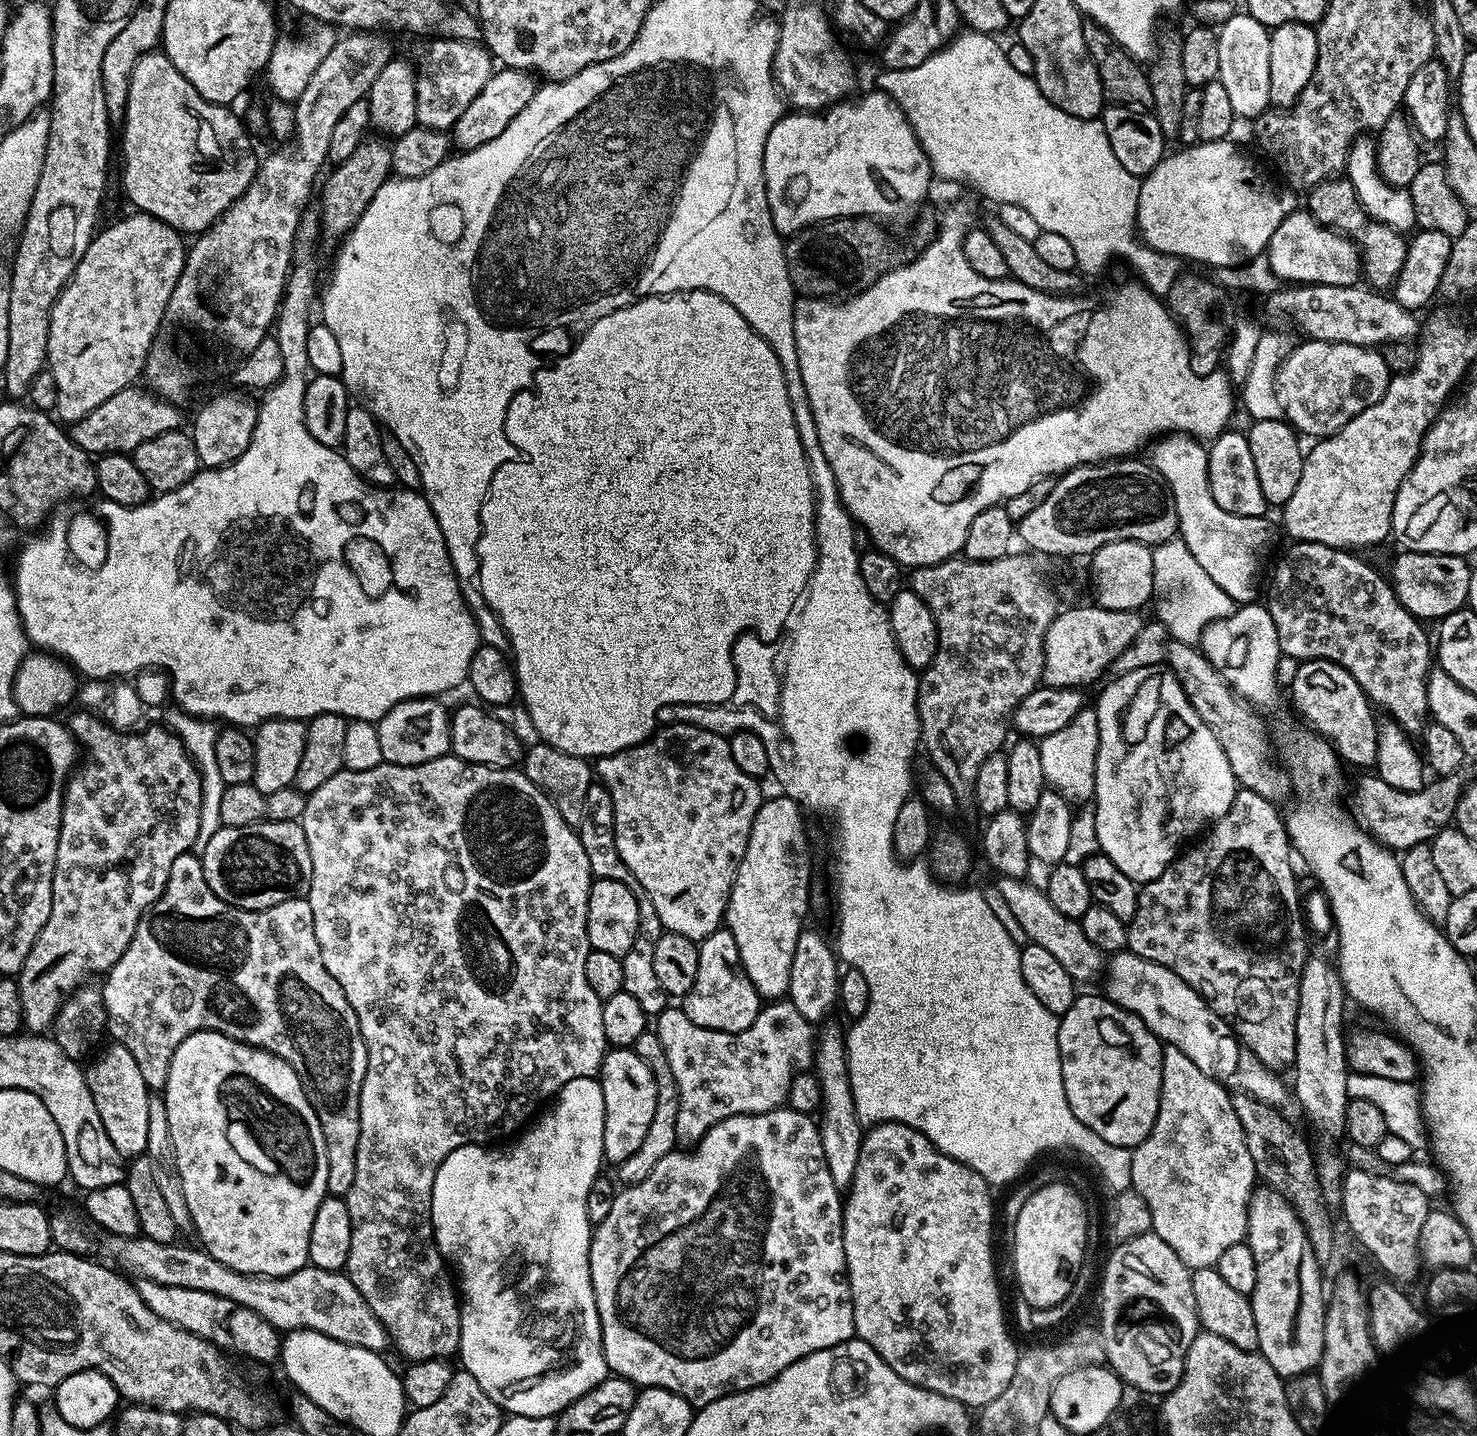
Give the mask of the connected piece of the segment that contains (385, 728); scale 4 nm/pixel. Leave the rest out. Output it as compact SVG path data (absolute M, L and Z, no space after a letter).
M429 697L407 700L392 707L380 721L377 721L378 742L381 743L385 763L420 765L422 762L447 755L451 751L449 746L450 714L440 703L442 702Z

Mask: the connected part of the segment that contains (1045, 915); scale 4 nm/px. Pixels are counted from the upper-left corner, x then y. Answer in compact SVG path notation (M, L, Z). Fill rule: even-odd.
M1000 876L995 881L994 887L1000 891L1002 898L1006 898L1006 906L1010 906L1010 914L1018 918L1018 926L1021 933L1027 937L1031 943L1044 947L1051 956L1065 968L1066 974L1077 982L1092 980L1101 975L1106 968L1106 956L1086 938L1086 933L1082 931L1079 920L1066 918L1053 904L1050 903L1047 891L1043 887L1035 888L1024 878L1012 876Z

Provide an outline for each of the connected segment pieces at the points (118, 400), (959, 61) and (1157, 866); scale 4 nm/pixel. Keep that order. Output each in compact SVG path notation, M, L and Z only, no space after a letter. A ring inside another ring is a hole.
M133 386L118 390L114 398L106 398L102 406L90 410L86 418L71 425L70 435L82 451L93 458L107 456L109 452L130 454L142 442L150 442L150 438L158 438L167 432L175 432L181 427L180 411L171 400L164 400L147 387Z
M971 30L961 31L953 36L943 48L937 50L930 58L926 58L926 62L922 62L922 66L910 66L906 70L884 68L881 76L876 80L875 87L890 98L894 98L894 102L898 102L898 106L906 114L912 129L916 131L916 137L924 147L924 153L932 167L933 177L939 178L941 181L958 180L962 184L971 185L983 199L985 196L986 199L993 200L993 205L996 206L1013 204L1024 207L1038 221L1038 226L1043 231L1062 234L1062 238L1070 241L1070 246L1074 246L1076 268L1081 273L1100 272L1115 256L1121 256L1122 259L1128 260L1129 266L1141 276L1137 277L1155 296L1167 297L1170 286L1174 286L1174 282L1182 274L1182 268L1180 268L1182 261L1180 257L1167 256L1138 239L1137 233L1134 231L1134 221L1138 208L1140 180L1134 174L1130 174L1130 170L1123 168L1118 162L1117 156L1114 155L1114 150L1110 150L1110 138L1106 138L1103 119L1083 120L1066 114L1066 110L1058 110L1058 106L1054 106L1054 102L1050 102L1050 98L1046 98L1046 94L1042 94L1042 90L1032 76L1020 74L1010 66L1005 49L996 40L998 39L995 35Z
M1155 664L1112 678L1101 690L1094 709L1098 722L1094 803L1099 851L1108 856L1126 878L1143 886L1172 865L1183 840L1191 841L1230 810L1238 791L1234 770L1230 770L1226 753L1218 746L1218 738L1214 738L1210 726L1206 726L1194 706L1190 706L1180 679L1167 666Z

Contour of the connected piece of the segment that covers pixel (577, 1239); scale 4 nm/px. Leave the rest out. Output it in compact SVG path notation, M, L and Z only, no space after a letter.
M596 1076L570 1078L570 1082L566 1082L566 1086L560 1088L551 1103L535 1117L535 1120L536 1125L533 1128L525 1127L524 1136L517 1135L515 1139L508 1142L513 1144L508 1144L505 1148L496 1148L500 1146L488 1144L467 1144L458 1146L453 1152L446 1154L442 1166L438 1166L438 1174L434 1178L432 1187L432 1239L435 1240L436 1248L444 1256L445 1261L451 1262L454 1268L456 1263L456 1268L460 1271L460 1280L458 1276L460 1302L458 1360L464 1363L461 1364L463 1371L474 1374L478 1386L482 1386L482 1390L486 1390L486 1394L490 1394L490 1398L494 1398L496 1405L505 1413L530 1418L543 1416L556 1418L574 1401L582 1398L582 1394L594 1390L594 1386L601 1384L610 1375L602 1350L602 1328L598 1318L598 1306L594 1302L594 1286L590 1282L588 1255L594 1226L586 1214L586 1194L590 1194L590 1186L594 1178L601 1175L600 1164L605 1163L602 1150L604 1103L599 1079Z

